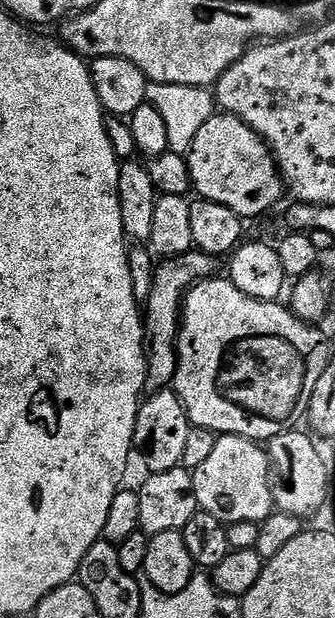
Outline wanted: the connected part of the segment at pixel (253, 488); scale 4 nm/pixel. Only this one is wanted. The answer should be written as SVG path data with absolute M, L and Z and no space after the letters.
M220 435L213 446L213 454L209 454L208 461L194 469L193 475L200 509L213 514L213 518L217 518L222 524L230 526L249 522L262 525L263 521L273 515L275 499L271 493L271 463L266 451L254 440L246 440L243 436Z

